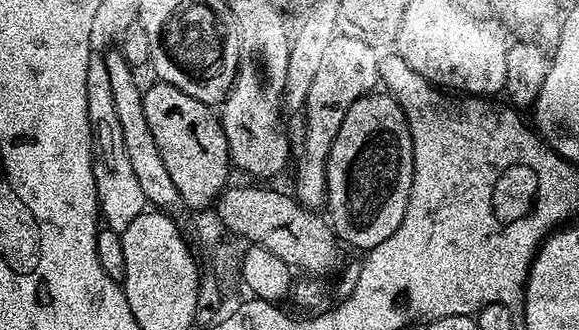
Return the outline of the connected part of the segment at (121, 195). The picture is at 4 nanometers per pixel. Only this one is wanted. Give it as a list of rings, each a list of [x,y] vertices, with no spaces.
[[[91,57],[88,64],[88,120],[90,121],[90,137],[92,139],[92,176],[96,180],[96,196],[98,212],[105,229],[120,232],[136,220],[136,216],[147,213],[148,203],[136,175],[132,173],[132,164],[128,160],[128,151],[124,148],[124,135],[120,132],[120,120],[116,120],[116,108],[112,105],[112,84],[108,80],[108,68],[103,57]]]

